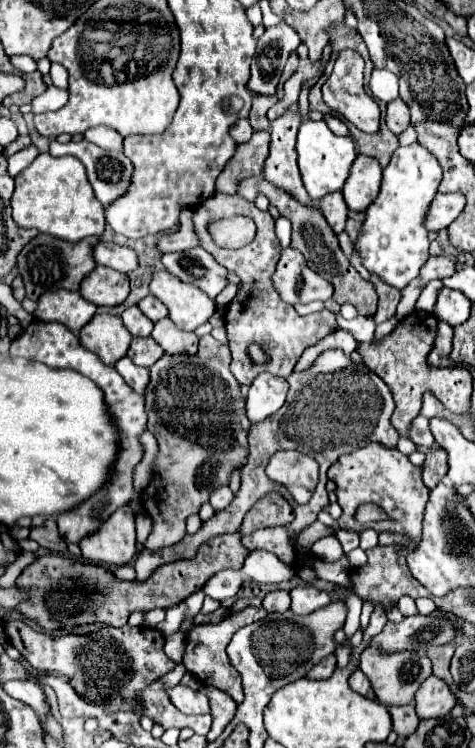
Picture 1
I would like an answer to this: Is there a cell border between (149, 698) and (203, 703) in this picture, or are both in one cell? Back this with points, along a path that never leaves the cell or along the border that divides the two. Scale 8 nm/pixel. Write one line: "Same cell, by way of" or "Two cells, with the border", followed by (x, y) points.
Two cells, with the border (181, 683), (166, 690), (166, 695), (173, 703), (173, 706), (176, 706), (186, 715), (210, 714)

